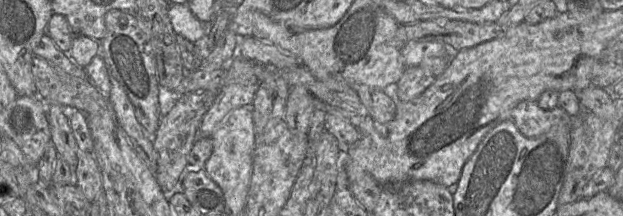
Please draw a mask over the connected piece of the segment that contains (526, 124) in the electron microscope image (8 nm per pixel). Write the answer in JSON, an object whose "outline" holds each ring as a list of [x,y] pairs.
{"outline":[[[522,101],[511,112],[510,119],[527,138],[538,137],[554,126],[568,127],[575,125],[575,117],[559,106],[545,110],[535,101]]]}

